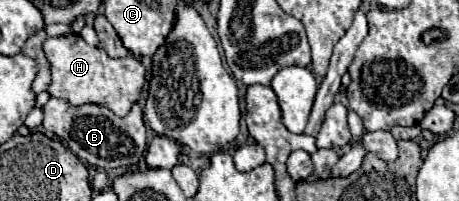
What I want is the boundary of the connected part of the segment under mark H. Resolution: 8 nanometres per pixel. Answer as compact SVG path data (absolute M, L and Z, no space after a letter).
M75 33L59 39L47 39L43 49L51 63L53 81L47 91L53 97L69 99L69 103L73 105L101 103L113 113L125 117L129 113L129 107L141 95L141 87L145 85L145 67L133 55L125 59L109 59L109 55L101 51L101 47L89 47Z

